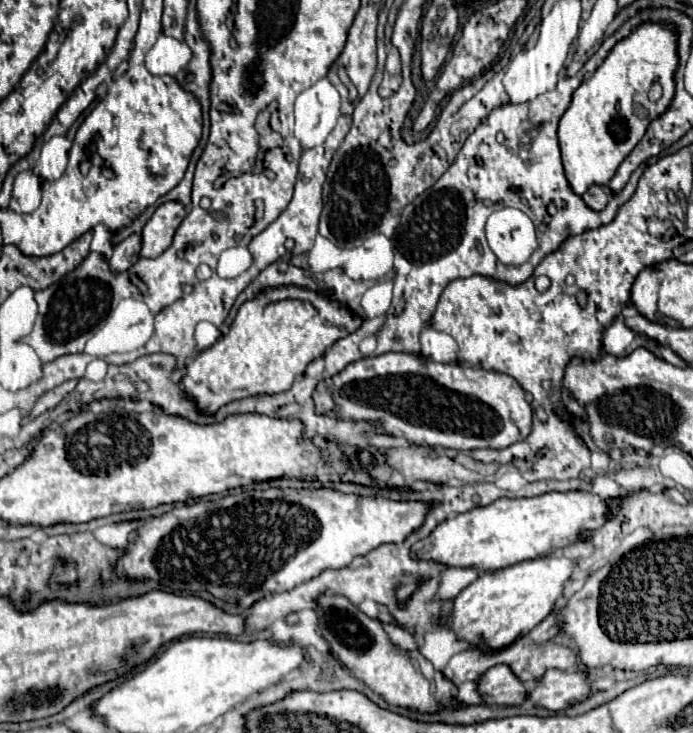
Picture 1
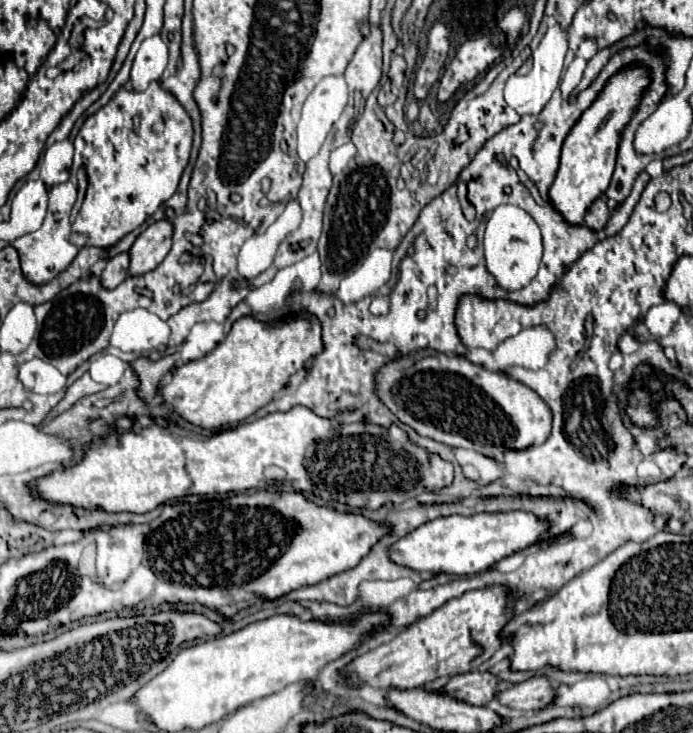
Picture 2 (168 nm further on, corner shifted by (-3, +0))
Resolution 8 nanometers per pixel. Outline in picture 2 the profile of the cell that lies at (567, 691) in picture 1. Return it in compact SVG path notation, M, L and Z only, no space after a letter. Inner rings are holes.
M534 676L496 694L502 706L516 710L542 710L554 700L554 686L546 676Z

